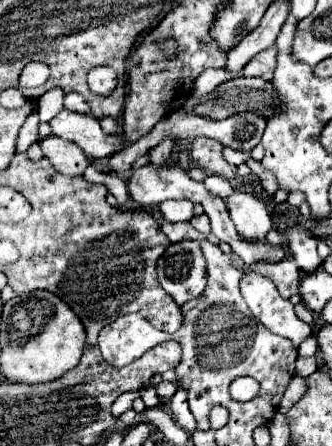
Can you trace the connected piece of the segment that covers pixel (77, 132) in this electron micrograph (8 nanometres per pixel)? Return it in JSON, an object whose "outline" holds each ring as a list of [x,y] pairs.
{"outline":[[[60,111],[50,121],[50,127],[52,127],[54,135],[78,143],[82,147],[82,151],[92,159],[110,157],[116,151],[120,151],[122,147],[126,147],[122,135],[104,133],[100,129],[98,119],[94,119],[92,115]]]}

